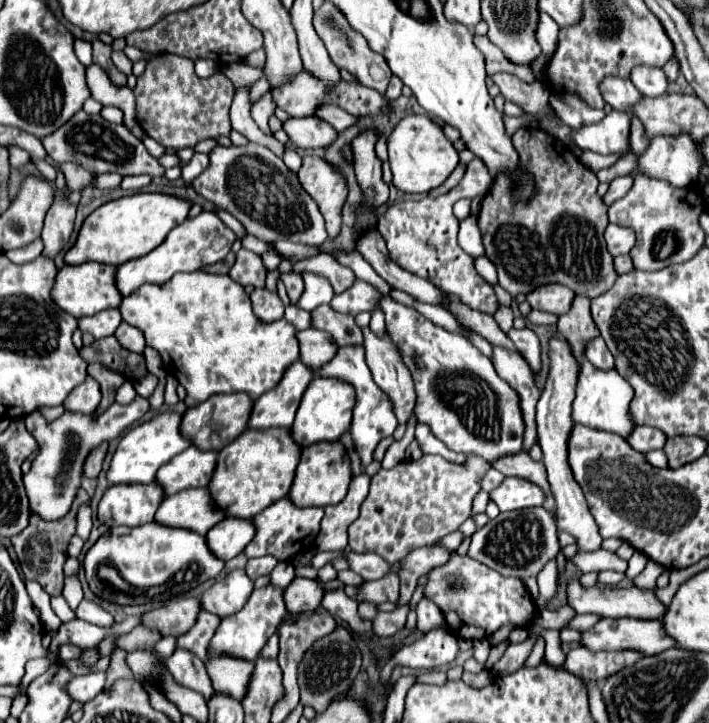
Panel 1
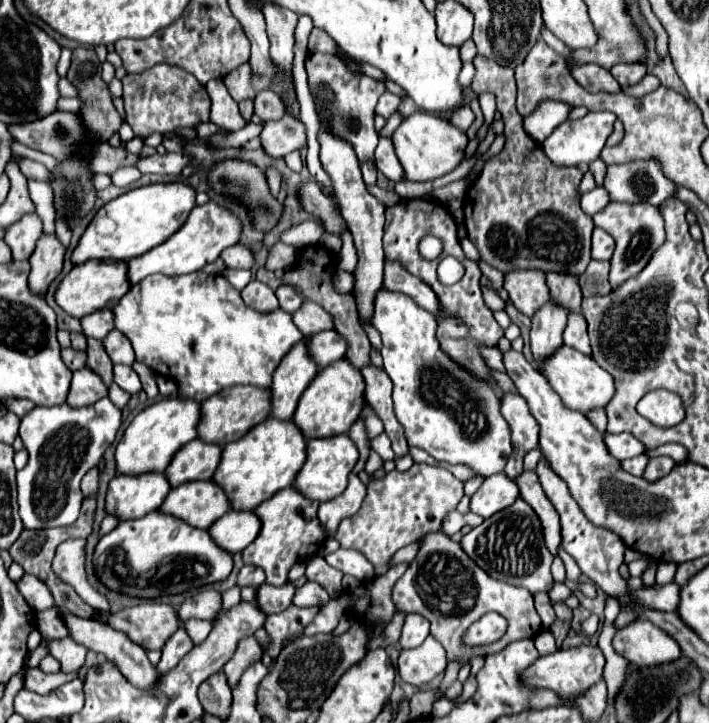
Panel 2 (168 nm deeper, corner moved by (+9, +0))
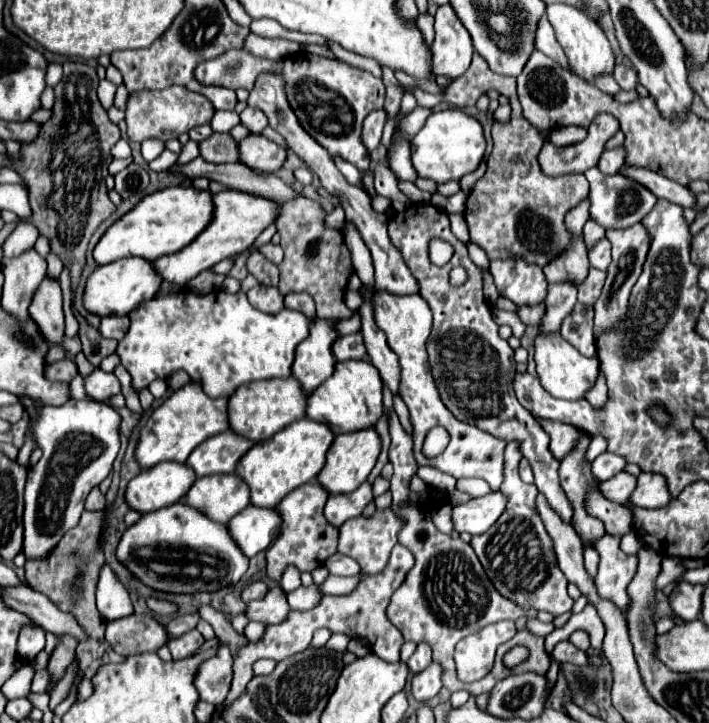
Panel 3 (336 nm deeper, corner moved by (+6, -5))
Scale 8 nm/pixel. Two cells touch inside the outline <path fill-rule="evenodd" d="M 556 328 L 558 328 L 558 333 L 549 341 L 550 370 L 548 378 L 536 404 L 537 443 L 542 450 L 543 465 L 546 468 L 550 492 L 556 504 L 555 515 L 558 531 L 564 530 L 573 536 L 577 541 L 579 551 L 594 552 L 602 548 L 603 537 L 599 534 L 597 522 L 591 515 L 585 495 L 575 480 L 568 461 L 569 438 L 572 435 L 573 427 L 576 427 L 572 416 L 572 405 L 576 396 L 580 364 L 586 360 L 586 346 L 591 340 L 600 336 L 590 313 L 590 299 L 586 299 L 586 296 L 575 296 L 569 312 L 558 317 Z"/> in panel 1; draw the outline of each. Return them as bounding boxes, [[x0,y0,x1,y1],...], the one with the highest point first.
[[556,296,600,365],[536,334,603,552]]

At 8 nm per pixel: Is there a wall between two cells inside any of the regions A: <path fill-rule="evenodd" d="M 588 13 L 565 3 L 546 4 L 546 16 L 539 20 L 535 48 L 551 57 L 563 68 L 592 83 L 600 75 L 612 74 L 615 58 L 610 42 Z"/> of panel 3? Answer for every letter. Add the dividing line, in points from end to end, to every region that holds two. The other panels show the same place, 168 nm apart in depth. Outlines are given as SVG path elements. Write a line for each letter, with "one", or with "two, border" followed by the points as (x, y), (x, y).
A: two, border (546, 15), (546, 19), (553, 29), (555, 39), (566, 55), (567, 65), (572, 71)

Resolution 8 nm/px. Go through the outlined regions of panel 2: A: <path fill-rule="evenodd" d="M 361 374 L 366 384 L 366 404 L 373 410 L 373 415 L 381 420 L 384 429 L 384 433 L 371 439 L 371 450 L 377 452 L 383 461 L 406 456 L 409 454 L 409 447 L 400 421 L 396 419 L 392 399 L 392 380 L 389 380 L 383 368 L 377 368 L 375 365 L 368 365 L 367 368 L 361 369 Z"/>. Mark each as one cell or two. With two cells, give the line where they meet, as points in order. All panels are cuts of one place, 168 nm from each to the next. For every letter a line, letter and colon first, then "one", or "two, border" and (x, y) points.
A: two, border (384, 432), (390, 441), (395, 457)

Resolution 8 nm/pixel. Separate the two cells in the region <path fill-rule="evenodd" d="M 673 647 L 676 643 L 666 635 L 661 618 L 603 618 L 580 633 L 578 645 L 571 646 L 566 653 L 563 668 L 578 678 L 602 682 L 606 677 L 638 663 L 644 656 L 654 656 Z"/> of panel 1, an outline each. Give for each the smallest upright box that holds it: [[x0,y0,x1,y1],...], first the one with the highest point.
[[578,618,676,656],[564,645,643,681]]

